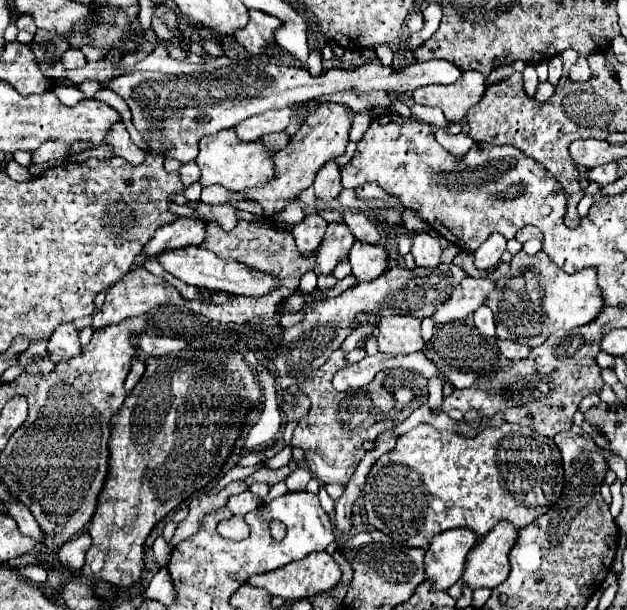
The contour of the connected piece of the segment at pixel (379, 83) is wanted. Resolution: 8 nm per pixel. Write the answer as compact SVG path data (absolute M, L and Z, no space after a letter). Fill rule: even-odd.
M369 46L361 50L363 56L370 60L370 64L354 68L354 70L344 70L344 68L332 68L326 70L320 76L312 76L308 70L304 68L288 68L288 66L280 66L280 64L272 64L270 60L252 60L246 62L242 66L234 66L234 68L218 68L214 72L190 72L190 74L162 74L162 72L132 72L126 76L118 76L114 80L110 80L110 88L116 90L118 96L124 98L124 102L130 106L132 112L132 122L136 126L136 130L142 134L142 138L150 144L150 152L152 154L164 154L166 158L176 158L182 164L196 160L198 156L198 142L208 136L208 134L216 134L224 128L232 128L236 124L240 124L240 120L246 120L248 116L256 116L260 112L266 110L278 110L278 108L288 108L294 106L298 102L306 102L312 100L316 96L322 94L332 94L332 92L340 92L340 90L386 90L386 92L398 92L398 94L408 94L414 92L418 86L424 84L452 84L460 78L460 70L452 64L448 64L446 60L432 60L432 62L420 62L420 64L412 64L406 68L392 68L392 66L384 66L378 58L374 47Z

